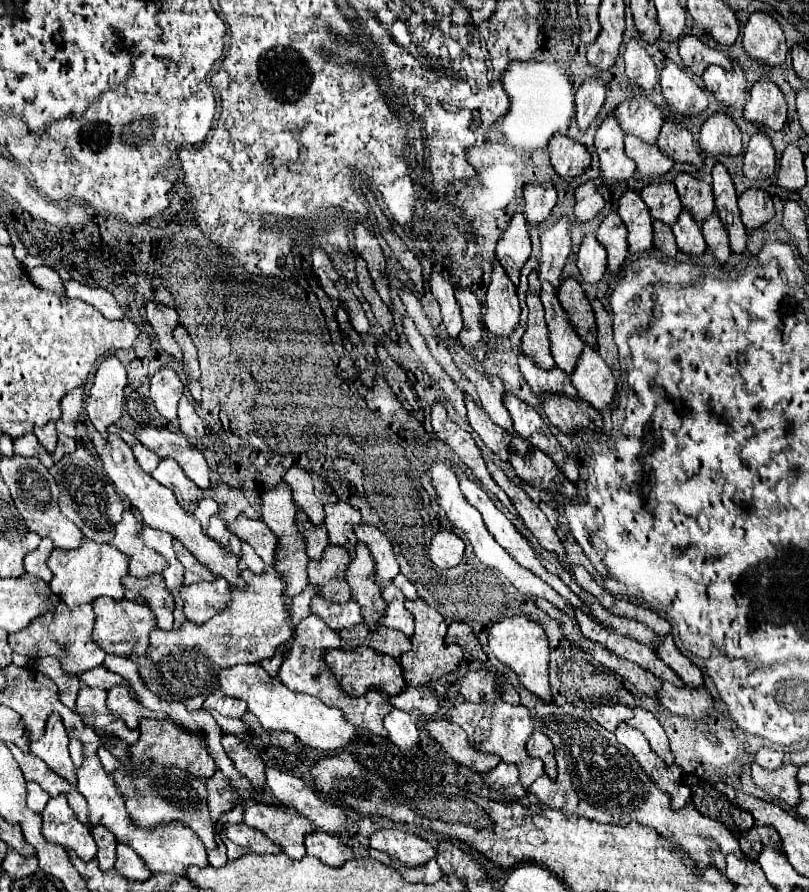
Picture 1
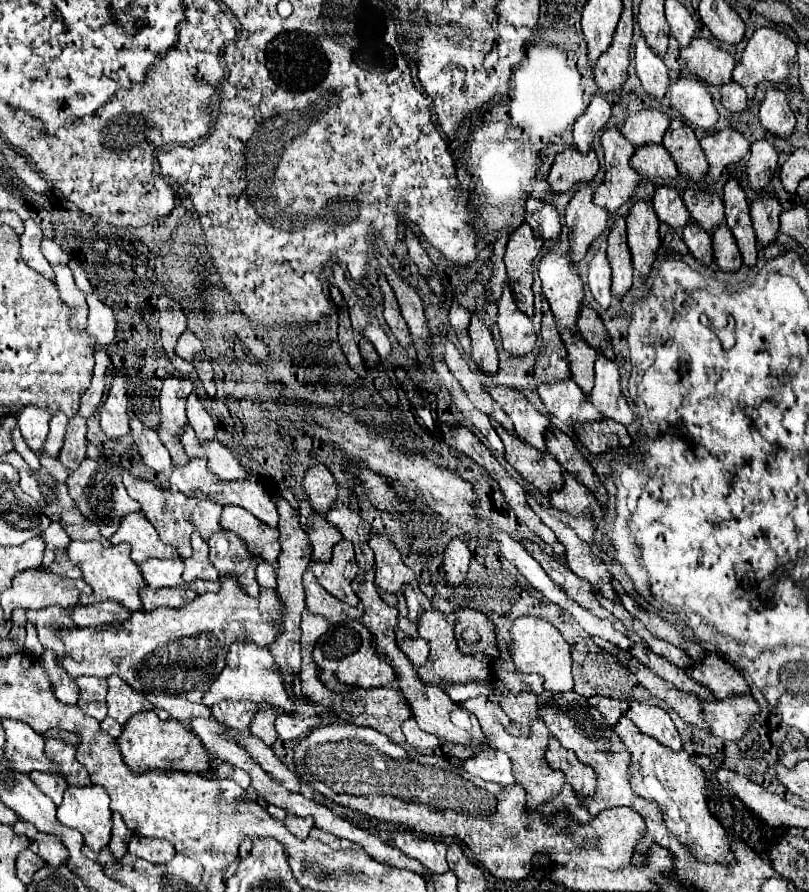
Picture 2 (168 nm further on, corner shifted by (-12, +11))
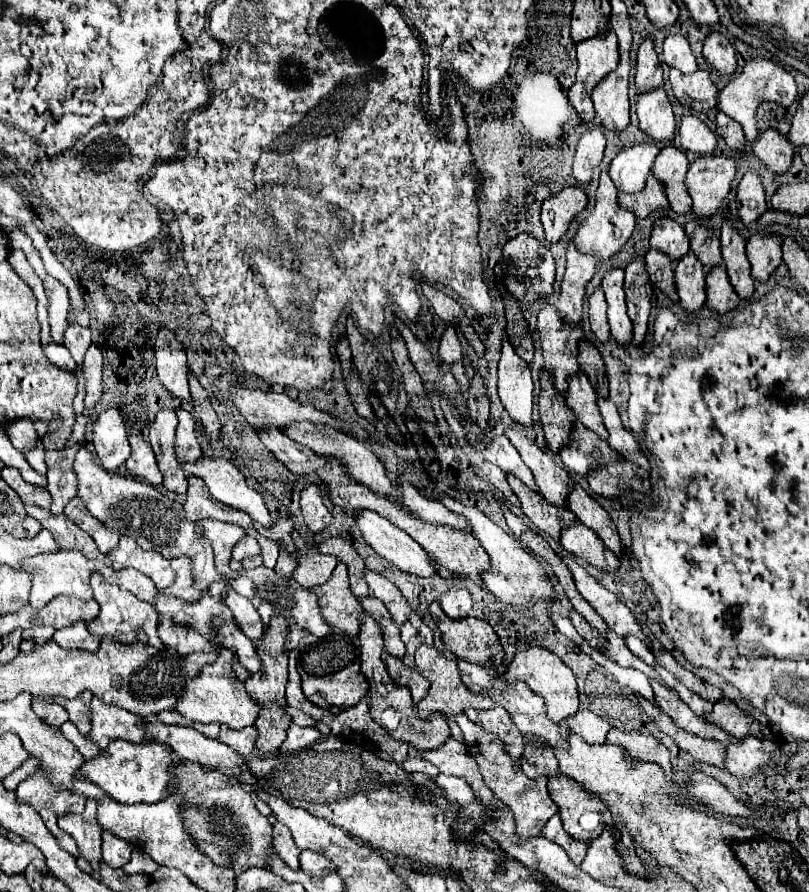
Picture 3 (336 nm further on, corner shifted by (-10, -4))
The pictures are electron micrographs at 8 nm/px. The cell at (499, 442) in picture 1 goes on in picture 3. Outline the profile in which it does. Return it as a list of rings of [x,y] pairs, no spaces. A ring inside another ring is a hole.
[[[508,473],[508,483],[510,483],[512,491],[516,493],[526,517],[540,531],[552,535],[556,541],[560,539],[560,531],[568,523],[572,525],[576,521],[576,517],[570,513],[568,507],[554,507],[552,503],[546,503],[546,499],[542,499],[542,495],[538,495],[538,491],[526,487],[516,475]]]

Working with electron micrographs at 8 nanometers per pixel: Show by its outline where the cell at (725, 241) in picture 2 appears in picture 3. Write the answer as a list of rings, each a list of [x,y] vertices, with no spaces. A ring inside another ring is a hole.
[[[722,263],[718,267],[712,267],[708,271],[708,277],[706,277],[706,303],[714,309],[714,311],[720,311],[720,313],[726,313],[730,309],[734,309],[740,301],[740,297],[736,295],[734,287],[730,285],[730,279],[726,275],[726,269],[722,267]]]

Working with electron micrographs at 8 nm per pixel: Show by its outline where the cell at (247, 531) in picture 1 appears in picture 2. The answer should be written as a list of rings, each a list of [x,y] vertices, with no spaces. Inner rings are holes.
[[[224,506],[222,516],[220,516],[220,528],[230,530],[236,536],[240,536],[248,544],[252,556],[262,558],[270,564],[276,562],[280,554],[278,530],[272,530],[266,524],[262,524],[248,510],[238,508],[238,506]]]

